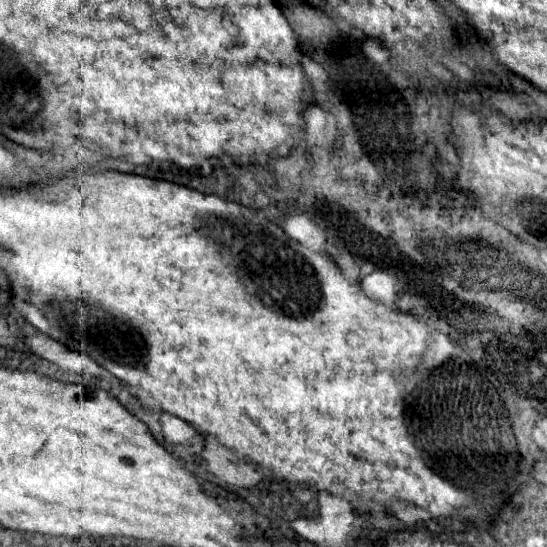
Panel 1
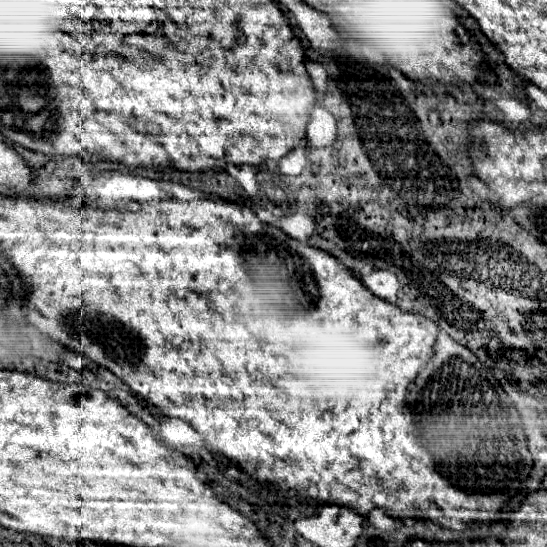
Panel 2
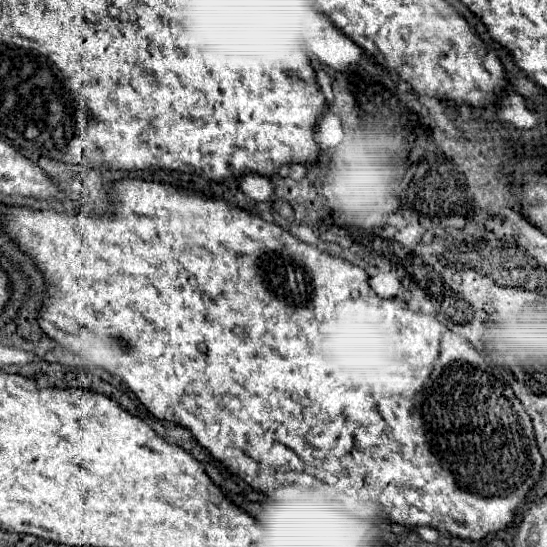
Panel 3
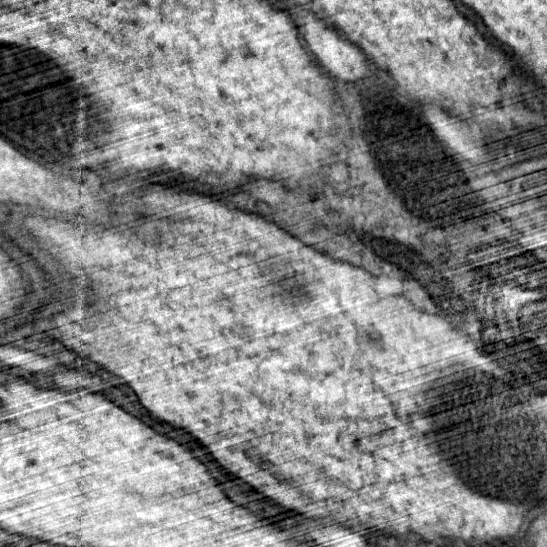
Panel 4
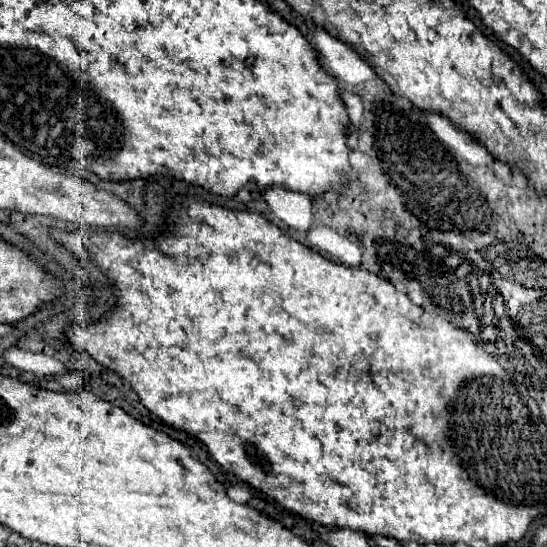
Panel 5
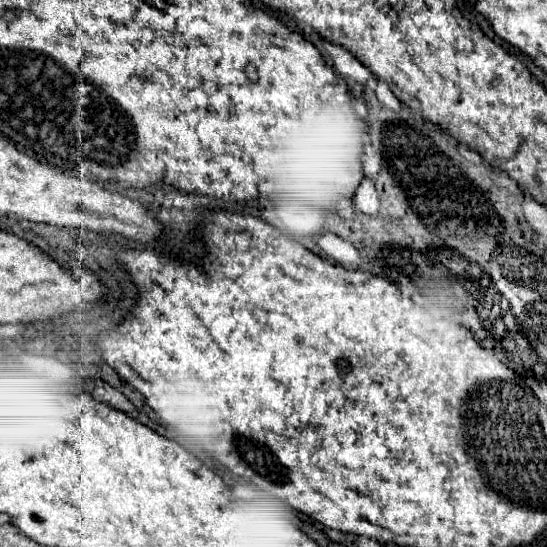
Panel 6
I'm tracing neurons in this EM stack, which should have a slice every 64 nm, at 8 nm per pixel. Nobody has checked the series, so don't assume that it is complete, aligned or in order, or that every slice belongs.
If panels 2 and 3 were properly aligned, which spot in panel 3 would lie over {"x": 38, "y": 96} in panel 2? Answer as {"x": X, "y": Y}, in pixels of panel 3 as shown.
{"x": 38, "y": 96}

